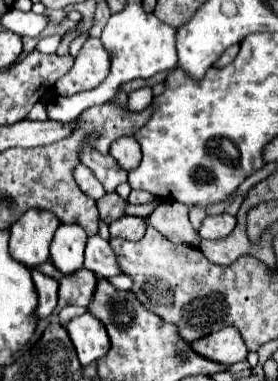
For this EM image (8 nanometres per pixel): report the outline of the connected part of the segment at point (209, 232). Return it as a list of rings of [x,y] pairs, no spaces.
[[[228,213],[212,215],[202,221],[202,227],[198,233],[202,239],[220,239],[220,237],[226,237],[234,229],[234,225],[236,225],[236,217]]]

